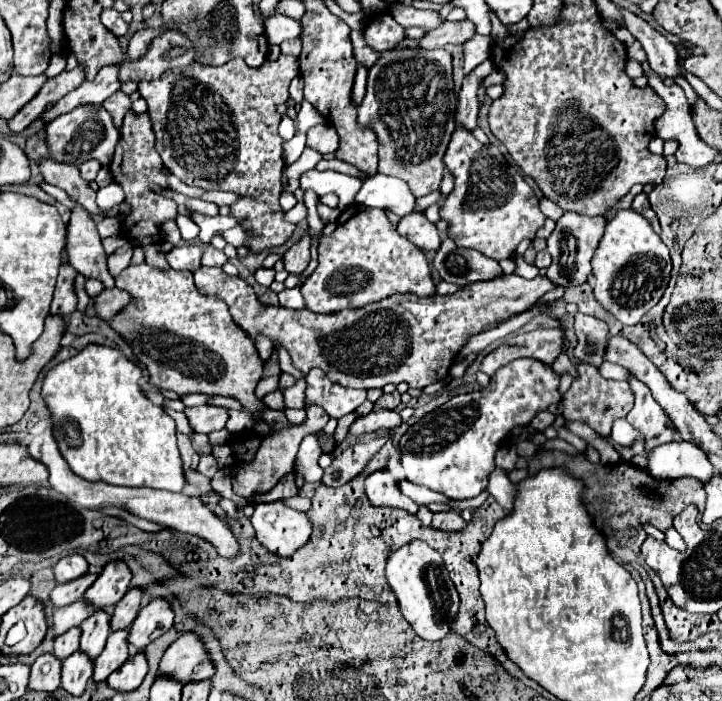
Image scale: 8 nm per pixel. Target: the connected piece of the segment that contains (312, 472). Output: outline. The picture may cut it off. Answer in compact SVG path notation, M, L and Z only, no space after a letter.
M307 435L301 441L299 453L297 453L297 469L295 473L303 475L305 481L309 483L319 483L323 477L323 469L317 465L319 457L321 457L321 449L319 449L319 441L315 441L315 435Z

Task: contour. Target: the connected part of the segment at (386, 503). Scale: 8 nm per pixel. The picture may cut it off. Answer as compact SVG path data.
M375 471L365 479L365 495L375 507L391 507L403 509L411 515L417 515L419 505L405 497L389 471Z

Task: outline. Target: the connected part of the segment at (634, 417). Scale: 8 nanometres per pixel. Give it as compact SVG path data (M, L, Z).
M635 377L629 381L633 393L635 393L635 407L629 411L627 421L645 437L645 451L669 443L671 439L677 439L677 431L667 429L669 417L663 413L661 405L651 397L651 391Z

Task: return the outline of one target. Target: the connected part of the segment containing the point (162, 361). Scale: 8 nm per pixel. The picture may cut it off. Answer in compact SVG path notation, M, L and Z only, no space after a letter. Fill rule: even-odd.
M147 263L129 265L117 279L115 287L131 293L131 301L123 307L111 321L111 329L117 331L127 345L133 349L133 355L149 371L149 383L159 389L171 389L177 395L185 393L203 393L203 395L223 395L237 399L243 407L251 411L261 411L265 423L273 429L283 429L289 425L285 413L273 411L255 397L255 387L263 377L263 361L255 351L253 341L245 331L235 325L227 305L219 297L201 295L193 283L191 271L173 271L173 269L149 269Z

